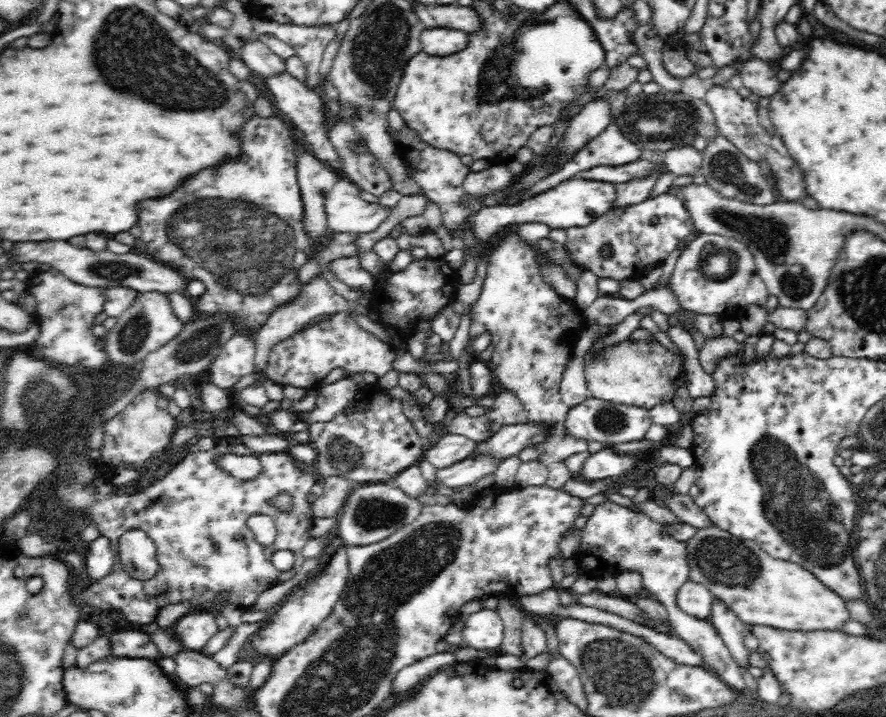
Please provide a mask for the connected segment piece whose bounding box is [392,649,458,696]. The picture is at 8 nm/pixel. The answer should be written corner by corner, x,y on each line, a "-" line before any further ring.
453,649
433,654
428,656
428,658
424,658
424,660
420,660
420,662
416,662
416,664
412,664
412,666
406,666
394,678
392,690
395,691
392,692
408,696
408,694
414,692
414,688
421,682
424,682
429,676
436,674
441,666
455,663
457,660
458,657

